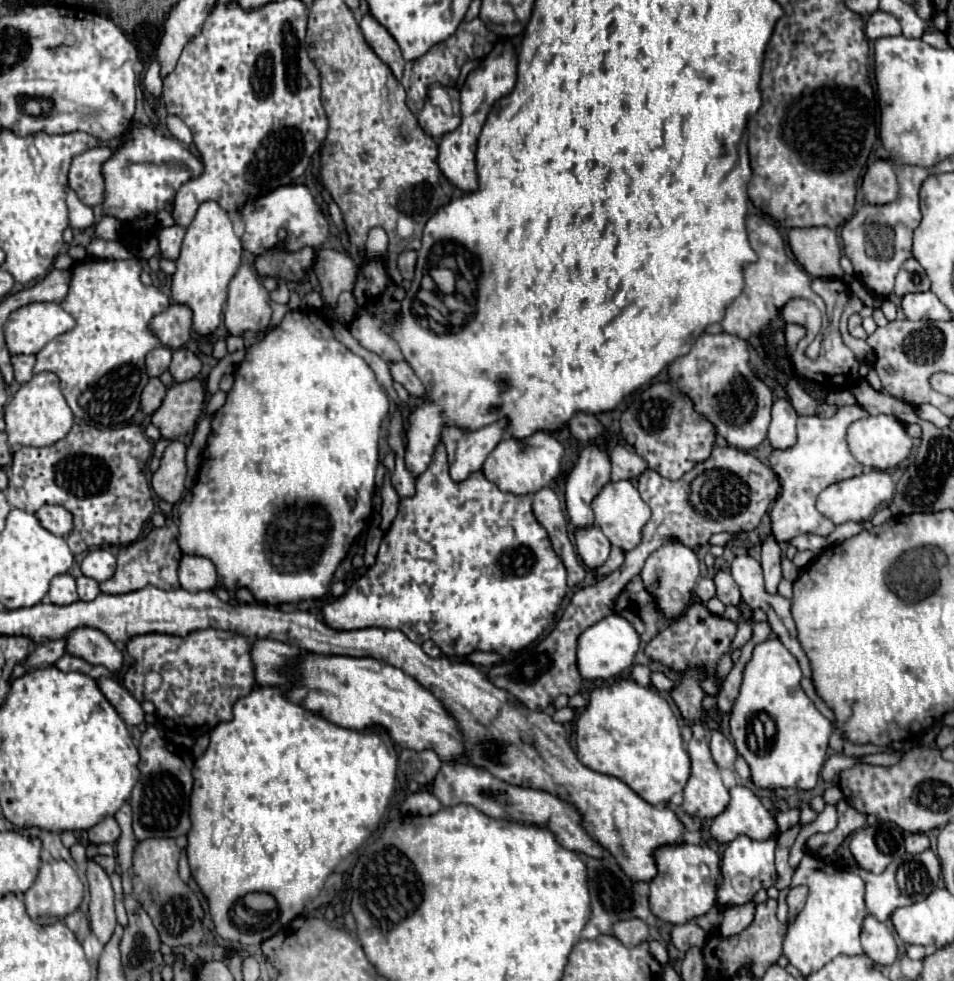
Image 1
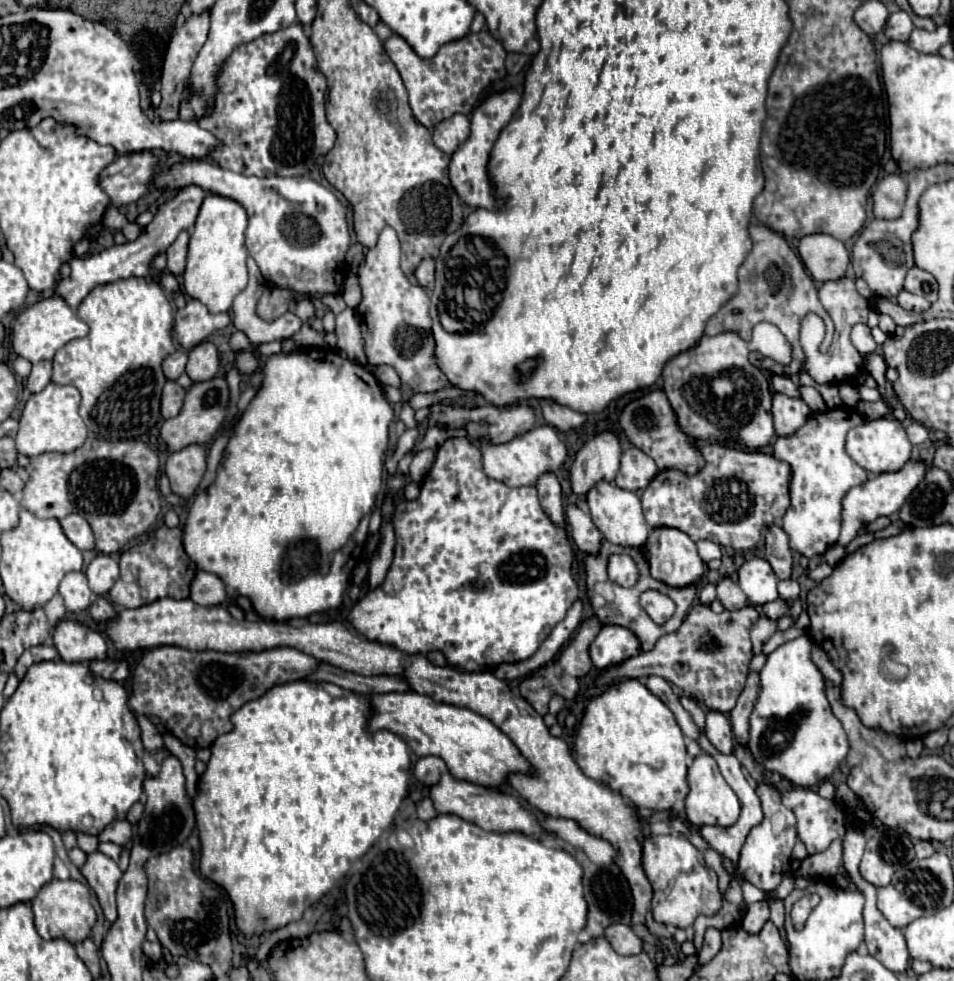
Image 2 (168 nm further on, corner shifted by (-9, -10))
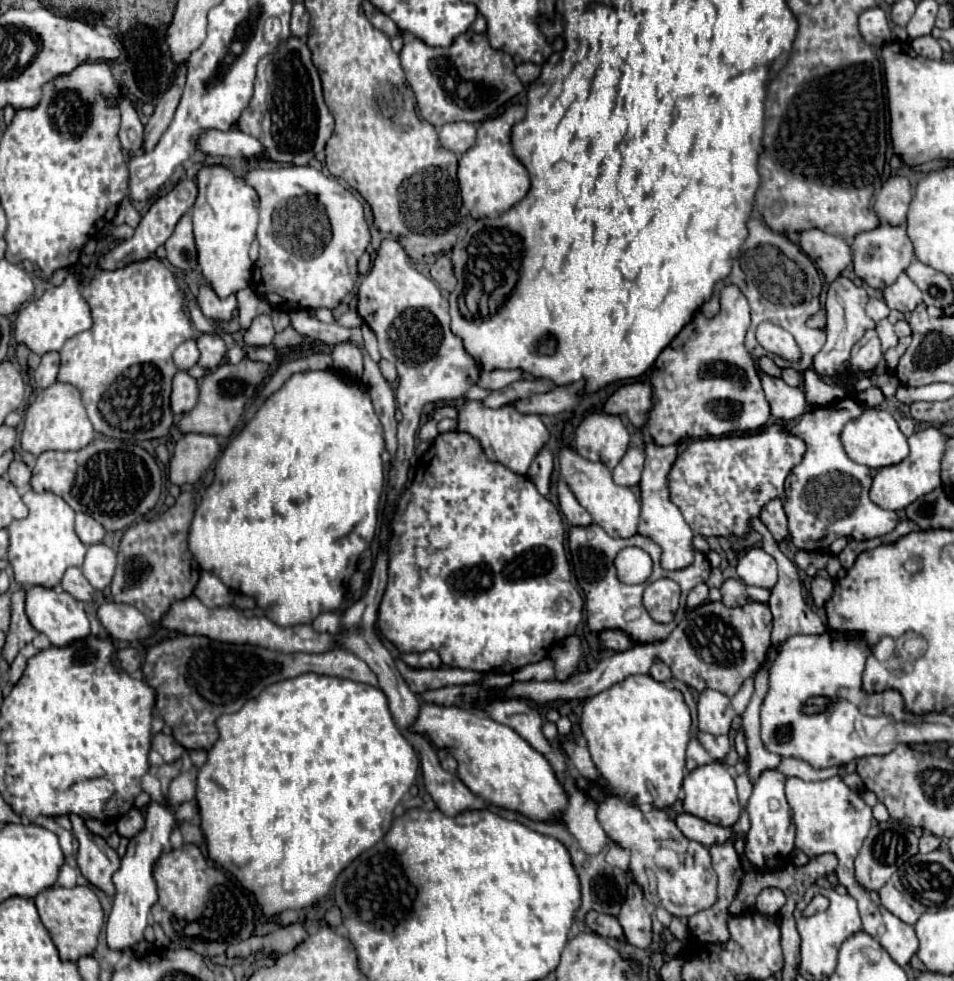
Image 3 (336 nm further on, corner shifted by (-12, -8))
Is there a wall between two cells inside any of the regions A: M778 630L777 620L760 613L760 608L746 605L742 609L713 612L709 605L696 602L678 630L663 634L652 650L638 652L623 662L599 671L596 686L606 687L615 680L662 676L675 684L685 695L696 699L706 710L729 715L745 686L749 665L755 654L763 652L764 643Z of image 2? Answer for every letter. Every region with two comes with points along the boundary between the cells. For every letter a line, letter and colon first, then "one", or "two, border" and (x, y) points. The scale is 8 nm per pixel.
A: two, border (761, 613), (750, 629), (753, 654)

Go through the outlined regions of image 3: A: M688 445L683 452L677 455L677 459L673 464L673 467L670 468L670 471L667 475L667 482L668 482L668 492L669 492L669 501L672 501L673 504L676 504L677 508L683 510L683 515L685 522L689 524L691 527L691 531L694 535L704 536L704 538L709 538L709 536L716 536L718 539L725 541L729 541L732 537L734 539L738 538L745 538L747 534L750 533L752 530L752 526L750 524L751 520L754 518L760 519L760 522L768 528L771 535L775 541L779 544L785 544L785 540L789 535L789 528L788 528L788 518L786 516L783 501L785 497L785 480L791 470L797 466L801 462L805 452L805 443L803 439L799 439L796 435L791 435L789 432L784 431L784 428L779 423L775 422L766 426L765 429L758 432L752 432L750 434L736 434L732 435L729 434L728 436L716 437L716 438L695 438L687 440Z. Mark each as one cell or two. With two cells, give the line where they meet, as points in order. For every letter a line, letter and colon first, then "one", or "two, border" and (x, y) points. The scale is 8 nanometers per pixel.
A: two, border (782, 501), (779, 498), (772, 499), (760, 511), (758, 517)

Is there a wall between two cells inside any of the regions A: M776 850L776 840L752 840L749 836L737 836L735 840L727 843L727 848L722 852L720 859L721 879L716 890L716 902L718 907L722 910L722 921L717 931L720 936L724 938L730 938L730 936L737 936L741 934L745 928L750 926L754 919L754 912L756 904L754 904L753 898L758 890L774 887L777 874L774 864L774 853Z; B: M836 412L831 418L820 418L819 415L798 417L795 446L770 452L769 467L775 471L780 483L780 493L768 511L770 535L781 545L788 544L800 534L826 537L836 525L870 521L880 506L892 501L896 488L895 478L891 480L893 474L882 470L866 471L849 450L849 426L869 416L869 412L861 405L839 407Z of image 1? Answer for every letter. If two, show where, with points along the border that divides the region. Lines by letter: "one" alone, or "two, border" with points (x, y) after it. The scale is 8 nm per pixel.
A: two, border (752, 902), (736, 906), (721, 909)
B: two, border (866, 471), (831, 483), (816, 498), (814, 508), (835, 525)

